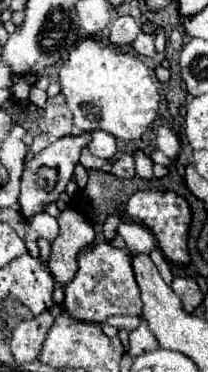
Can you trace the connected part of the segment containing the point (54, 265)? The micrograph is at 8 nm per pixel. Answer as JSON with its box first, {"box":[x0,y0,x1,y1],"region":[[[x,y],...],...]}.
{"box":[48,210,94,286],"region":[[[64,210],[58,216],[60,234],[52,242],[52,256],[48,260],[50,274],[62,286],[74,278],[78,270],[78,252],[94,242],[94,228],[86,216],[76,210]]]}

